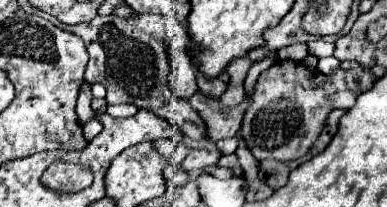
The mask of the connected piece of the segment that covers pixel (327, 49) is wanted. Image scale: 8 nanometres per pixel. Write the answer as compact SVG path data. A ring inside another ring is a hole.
M323 40L312 41L308 43L309 53L318 58L333 56L335 44Z

